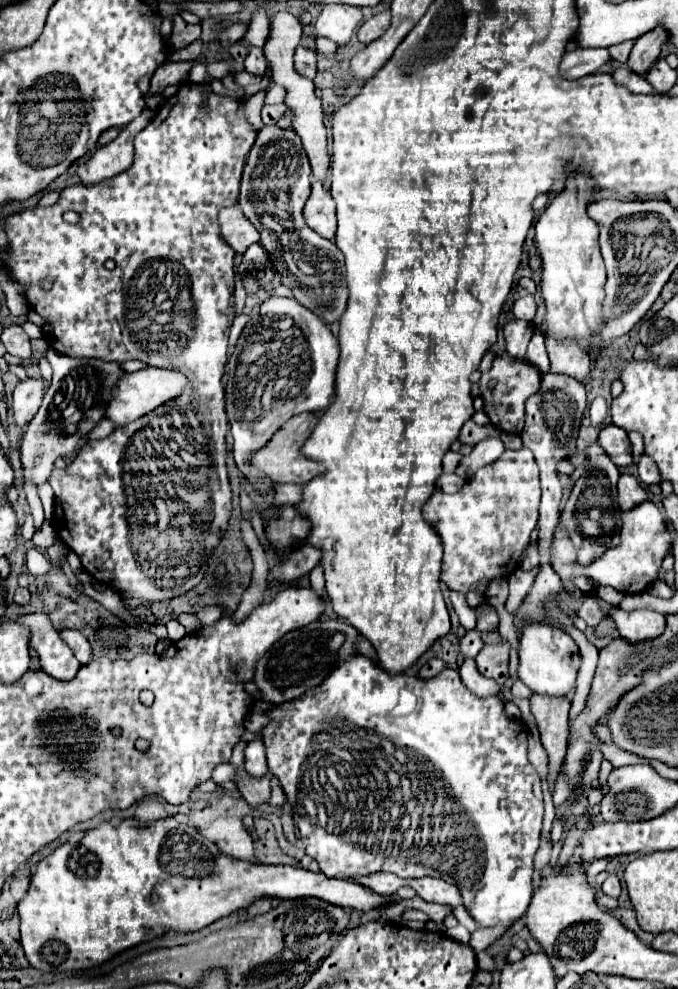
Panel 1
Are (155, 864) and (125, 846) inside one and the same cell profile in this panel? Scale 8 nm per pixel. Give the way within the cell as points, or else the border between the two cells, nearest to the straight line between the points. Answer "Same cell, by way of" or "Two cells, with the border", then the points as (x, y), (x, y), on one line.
Same cell, by way of (151, 862), (130, 855)

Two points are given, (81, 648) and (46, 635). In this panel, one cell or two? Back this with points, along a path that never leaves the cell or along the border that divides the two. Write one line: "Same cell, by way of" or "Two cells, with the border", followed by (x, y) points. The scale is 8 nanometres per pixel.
Two cells, with the border (58, 631), (60, 638), (65, 642), (65, 645), (69, 646), (69, 649), (72, 649), (74, 656), (76, 656), (76, 658), (81, 662), (81, 665)

